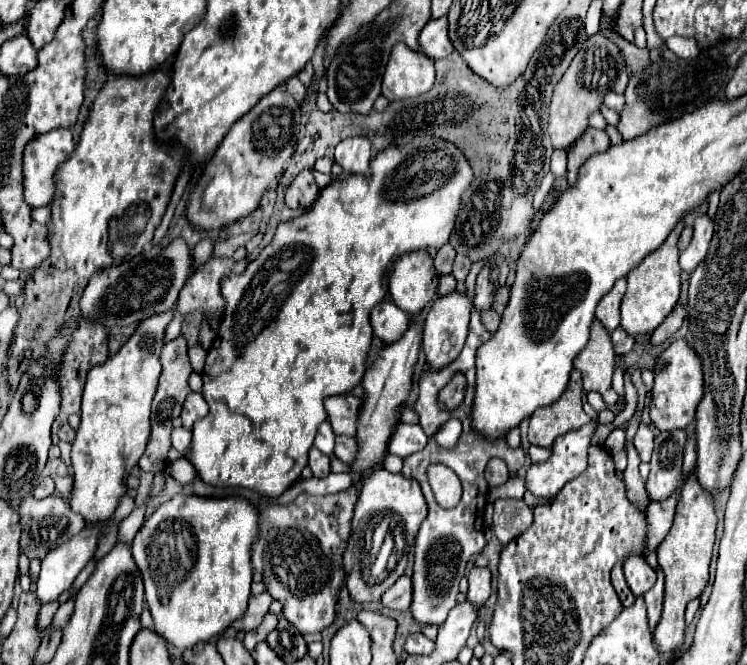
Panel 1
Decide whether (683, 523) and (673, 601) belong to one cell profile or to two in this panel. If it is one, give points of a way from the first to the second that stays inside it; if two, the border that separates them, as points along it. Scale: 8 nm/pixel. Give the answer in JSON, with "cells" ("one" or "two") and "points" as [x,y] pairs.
{"cells":"one","points":[[680,564]]}

